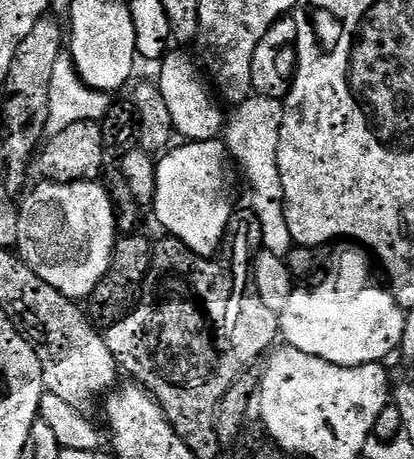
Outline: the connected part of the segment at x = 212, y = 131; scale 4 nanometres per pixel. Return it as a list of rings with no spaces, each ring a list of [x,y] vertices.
[[[178,48],[167,52],[159,63],[160,78],[157,77],[156,83],[169,105],[175,133],[187,141],[213,141],[221,135],[226,118],[216,104],[217,99],[201,67],[187,54]]]

